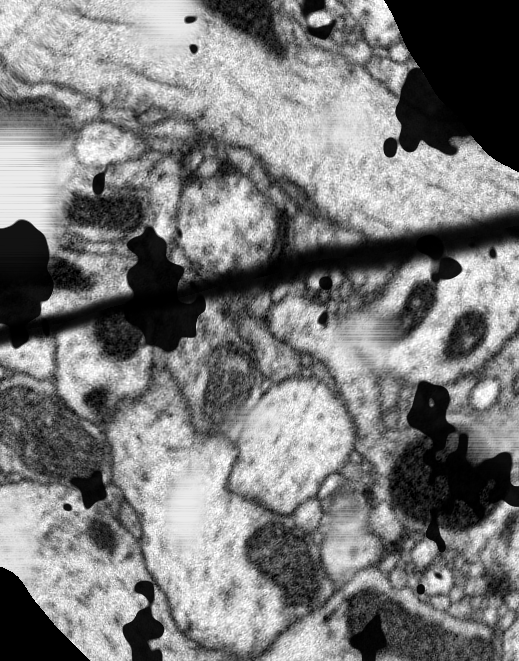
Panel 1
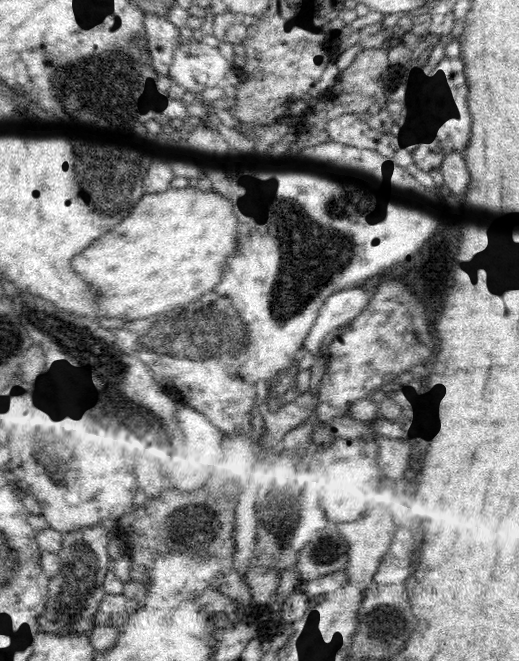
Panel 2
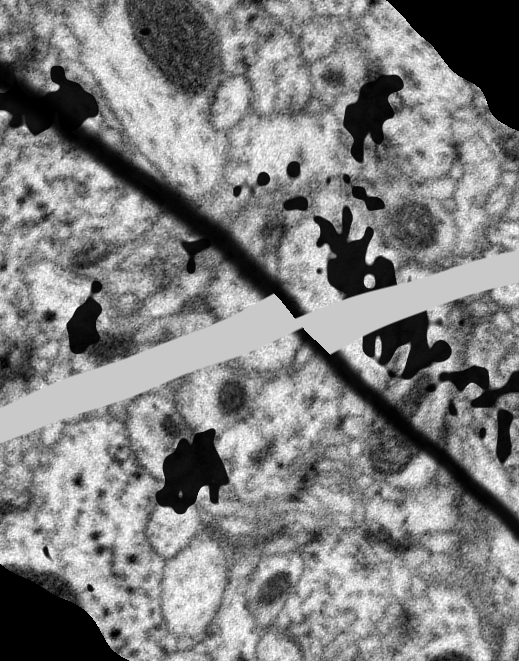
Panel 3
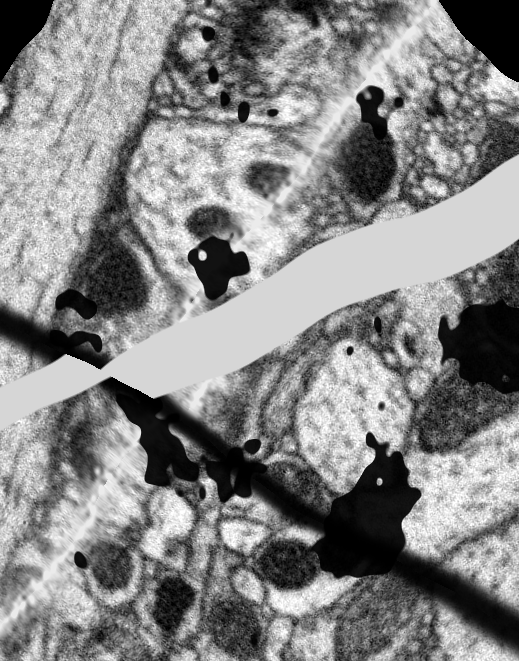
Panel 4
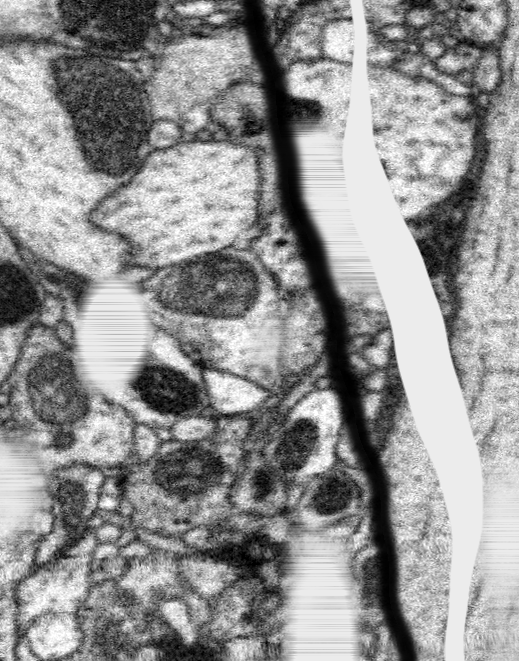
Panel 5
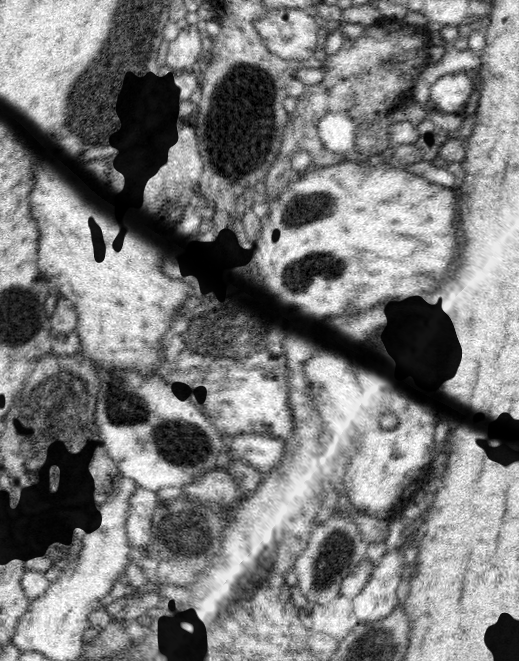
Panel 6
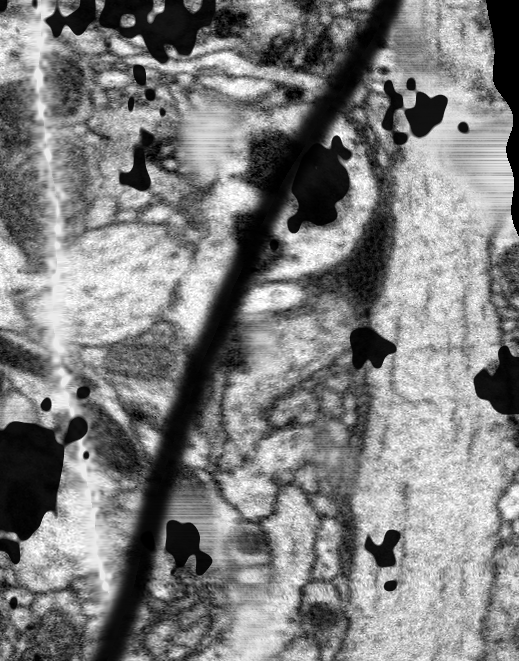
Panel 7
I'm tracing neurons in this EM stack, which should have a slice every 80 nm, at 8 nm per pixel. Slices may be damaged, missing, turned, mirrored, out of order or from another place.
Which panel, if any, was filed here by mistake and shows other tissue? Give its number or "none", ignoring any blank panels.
3

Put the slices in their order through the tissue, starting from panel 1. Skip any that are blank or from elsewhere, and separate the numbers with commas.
1, 6, 4, 5, 2, 7

